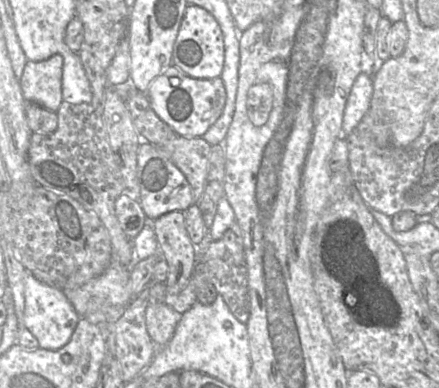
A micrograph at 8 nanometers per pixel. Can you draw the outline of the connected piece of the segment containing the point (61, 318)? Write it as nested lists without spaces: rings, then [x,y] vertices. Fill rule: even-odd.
[[[27,272],[24,279],[24,295],[23,323],[37,339],[39,348],[58,350],[65,346],[70,341],[81,317],[63,291],[40,282],[32,273]]]

